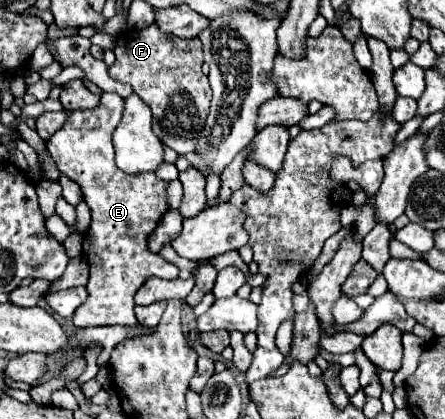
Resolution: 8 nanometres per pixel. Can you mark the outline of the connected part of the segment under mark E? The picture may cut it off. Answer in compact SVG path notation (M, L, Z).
M102 93L100 105L86 111L70 111L68 121L62 125L60 131L56 131L48 141L46 147L56 161L56 167L62 175L76 181L82 189L84 201L90 207L92 213L92 225L84 235L82 241L82 255L90 263L90 281L86 285L90 297L74 311L74 327L100 327L100 325L140 325L134 315L134 295L142 287L142 283L148 277L160 277L162 279L178 279L178 267L162 259L160 255L152 253L148 249L148 235L154 231L156 223L162 219L162 215L168 211L166 203L166 181L158 179L154 173L138 173L128 175L118 169L114 163L114 147L112 147L112 133L122 117L122 97L116 93Z

